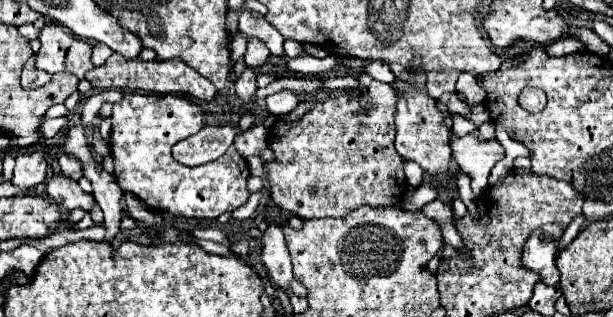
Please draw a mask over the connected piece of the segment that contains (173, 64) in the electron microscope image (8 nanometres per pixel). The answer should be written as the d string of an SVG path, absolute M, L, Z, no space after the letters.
M113 54L109 56L109 60L99 66L93 68L91 72L87 72L85 76L93 88L99 90L129 90L129 92L151 92L151 94L189 94L195 96L197 100L213 100L217 88L201 78L199 72L195 72L193 68L189 68L187 64L183 64L181 60L151 60L151 62L143 62L139 58L133 60L125 60L121 54Z

